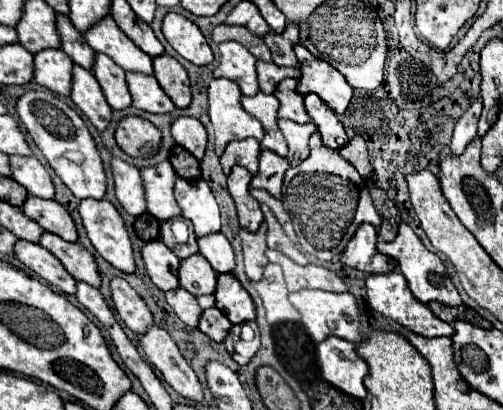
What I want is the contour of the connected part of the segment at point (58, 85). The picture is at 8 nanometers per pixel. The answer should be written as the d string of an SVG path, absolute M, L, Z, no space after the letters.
M43 50L35 54L35 82L61 94L71 94L73 62L61 50Z

